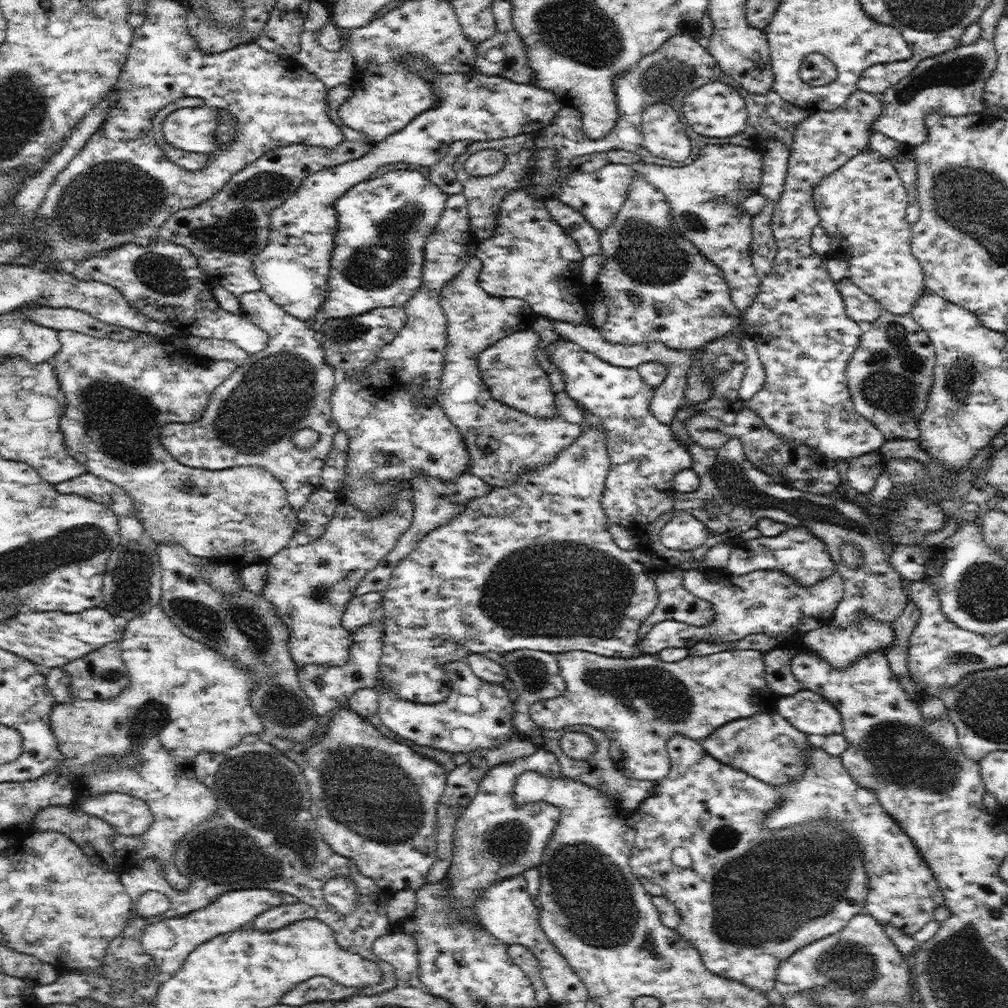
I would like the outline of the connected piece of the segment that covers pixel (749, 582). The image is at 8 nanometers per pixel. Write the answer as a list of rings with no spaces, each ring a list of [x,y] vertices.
[[[693,568],[683,570],[683,588],[705,602],[709,602],[715,610],[713,622],[709,626],[689,626],[681,622],[659,622],[649,628],[649,632],[637,642],[643,654],[657,656],[661,650],[667,648],[685,648],[691,650],[695,644],[709,640],[711,644],[731,644],[749,634],[767,634],[777,636],[781,640],[799,642],[801,634],[807,634],[815,628],[823,628],[831,624],[833,612],[843,596],[843,578],[839,572],[833,572],[819,584],[809,588],[797,586],[795,580],[785,576],[781,570],[757,570],[745,576],[735,576],[723,570],[707,570],[707,568]]]

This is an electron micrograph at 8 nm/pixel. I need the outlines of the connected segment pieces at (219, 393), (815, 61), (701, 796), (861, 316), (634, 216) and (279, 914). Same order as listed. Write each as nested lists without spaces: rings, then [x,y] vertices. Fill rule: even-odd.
[[[259,290],[239,296],[239,304],[243,316],[247,316],[249,322],[267,332],[267,346],[257,354],[249,354],[249,358],[211,392],[207,410],[201,420],[189,424],[165,424],[161,430],[161,444],[169,454],[173,454],[173,458],[195,470],[227,472],[235,466],[259,466],[263,470],[269,470],[285,488],[287,502],[297,514],[307,504],[309,496],[319,488],[321,472],[333,446],[333,436],[339,432],[337,424],[331,418],[331,396],[335,390],[331,372],[333,368],[325,362],[325,352],[317,338],[319,334],[315,334],[311,326],[305,326],[303,320],[287,314],[279,304],[271,300],[271,296],[265,296],[265,292]],[[303,428],[315,430],[319,434],[317,444],[309,450],[297,448],[291,442],[291,436]]]
[[[813,52],[813,54],[805,56],[805,60],[801,62],[799,76],[805,84],[815,86],[815,88],[823,88],[837,78],[837,68],[825,54]]]
[[[675,734],[667,740],[667,754],[671,760],[669,774],[663,780],[655,782],[655,792],[651,796],[647,796],[645,802],[639,804],[637,810],[631,812],[631,820],[635,820],[637,834],[635,834],[635,846],[631,848],[631,856],[629,856],[629,868],[631,868],[633,876],[639,880],[639,884],[645,888],[645,892],[649,892],[651,896],[667,898],[669,902],[673,902],[677,906],[681,918],[679,918],[675,932],[699,950],[699,956],[709,972],[735,980],[735,982],[743,982],[751,988],[757,988],[767,994],[767,990],[771,990],[775,986],[775,974],[777,974],[777,968],[781,962],[785,962],[793,952],[805,948],[807,944],[813,944],[825,936],[841,932],[853,916],[865,912],[869,880],[865,878],[863,852],[861,852],[857,840],[851,838],[843,830],[843,826],[833,824],[833,822],[809,822],[809,824],[799,824],[799,826],[783,828],[783,830],[775,830],[775,832],[767,830],[765,828],[767,816],[771,814],[771,810],[777,810],[783,804],[783,796],[781,796],[779,788],[765,784],[765,782],[757,780],[755,776],[747,776],[745,772],[715,760],[713,756],[709,756],[705,752],[701,742],[691,740],[683,734]]]
[[[843,278],[837,282],[837,290],[845,304],[845,314],[855,322],[875,322],[883,314],[883,306],[869,294],[865,294],[851,280]]]
[[[641,174],[633,176],[633,182],[627,186],[627,198],[623,200],[619,214],[607,226],[607,230],[599,230],[599,246],[605,256],[605,264],[595,278],[593,294],[599,294],[607,306],[607,322],[597,328],[609,344],[645,344],[645,342],[661,342],[673,350],[697,350],[727,332],[733,332],[743,314],[735,308],[729,286],[721,274],[721,270],[707,260],[689,240],[685,240],[671,224],[669,218],[669,202],[663,192],[659,192],[653,184],[645,182]]]
[[[297,902],[297,904],[279,904],[275,908],[269,908],[261,912],[251,924],[255,930],[273,932],[297,920],[311,920],[311,918],[315,918],[315,908],[311,908],[307,902]]]

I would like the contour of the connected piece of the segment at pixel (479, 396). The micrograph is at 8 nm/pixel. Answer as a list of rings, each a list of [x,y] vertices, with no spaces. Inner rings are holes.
[[[471,258],[467,266],[441,290],[439,304],[447,320],[447,344],[443,352],[441,384],[435,400],[445,416],[457,426],[465,442],[471,460],[469,472],[491,488],[505,488],[511,486],[519,474],[551,464],[561,450],[569,448],[583,434],[583,426],[571,424],[561,416],[529,416],[491,398],[491,392],[479,374],[479,354],[513,332],[529,330],[537,322],[539,314],[535,314],[525,300],[487,294],[479,286],[479,272],[481,260]]]

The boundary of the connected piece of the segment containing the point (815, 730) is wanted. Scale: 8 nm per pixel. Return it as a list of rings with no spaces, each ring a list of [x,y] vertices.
[[[799,690],[793,696],[779,696],[775,710],[799,732],[809,734],[841,734],[841,714],[823,696],[811,690]]]

